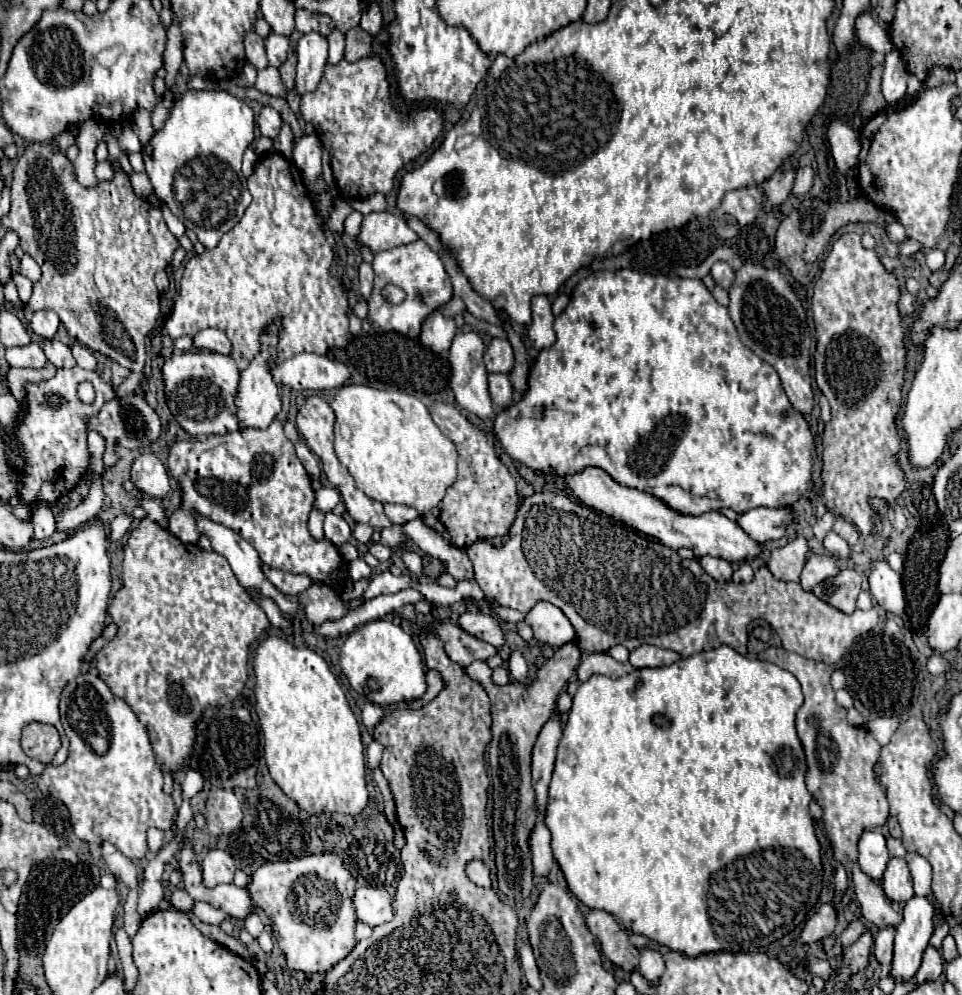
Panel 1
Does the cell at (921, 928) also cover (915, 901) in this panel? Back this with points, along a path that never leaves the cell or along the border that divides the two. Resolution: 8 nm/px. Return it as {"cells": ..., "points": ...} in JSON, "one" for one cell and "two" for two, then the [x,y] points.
{"cells":"one","points":[[924,918]]}

